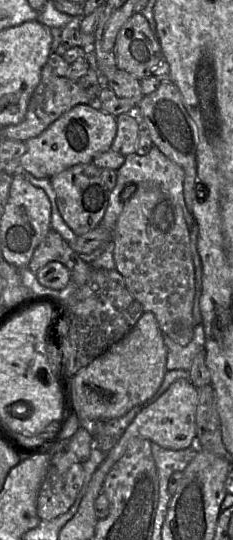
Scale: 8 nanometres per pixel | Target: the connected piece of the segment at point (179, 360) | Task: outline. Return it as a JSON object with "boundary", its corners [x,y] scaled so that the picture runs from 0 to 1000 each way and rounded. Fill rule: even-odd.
{"boundary":[[[850,600],[833,607],[824,630],[777,641],[700,619],[700,630],[717,643],[712,681],[721,687],[773,683],[815,687],[828,665],[880,639],[880,613],[871,600]]]}

